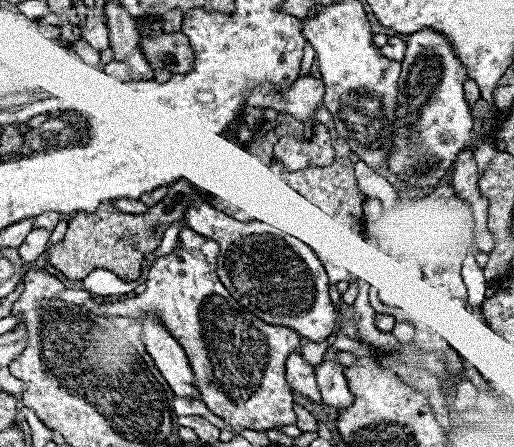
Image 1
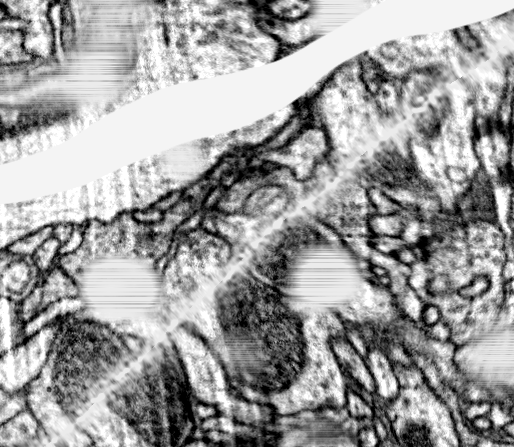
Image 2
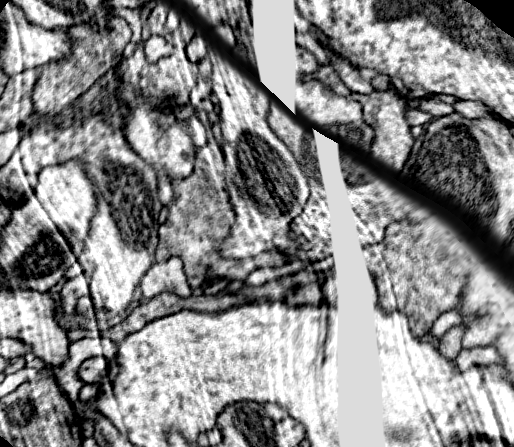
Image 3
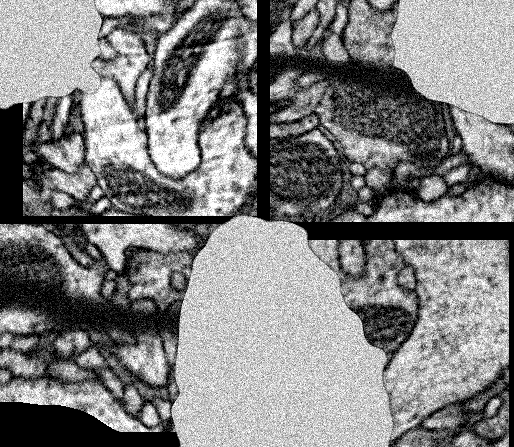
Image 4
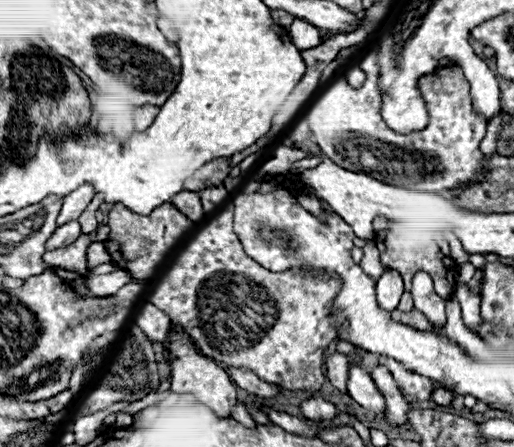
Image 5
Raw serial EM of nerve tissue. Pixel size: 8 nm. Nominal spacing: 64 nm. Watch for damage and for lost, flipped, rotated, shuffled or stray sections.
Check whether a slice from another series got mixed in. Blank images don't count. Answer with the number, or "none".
none

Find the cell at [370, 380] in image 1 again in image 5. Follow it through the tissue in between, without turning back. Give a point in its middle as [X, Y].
[396, 406]

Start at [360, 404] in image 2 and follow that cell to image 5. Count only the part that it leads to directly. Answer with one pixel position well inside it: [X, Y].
[320, 411]

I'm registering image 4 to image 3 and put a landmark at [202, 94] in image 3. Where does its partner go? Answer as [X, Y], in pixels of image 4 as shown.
[117, 286]

